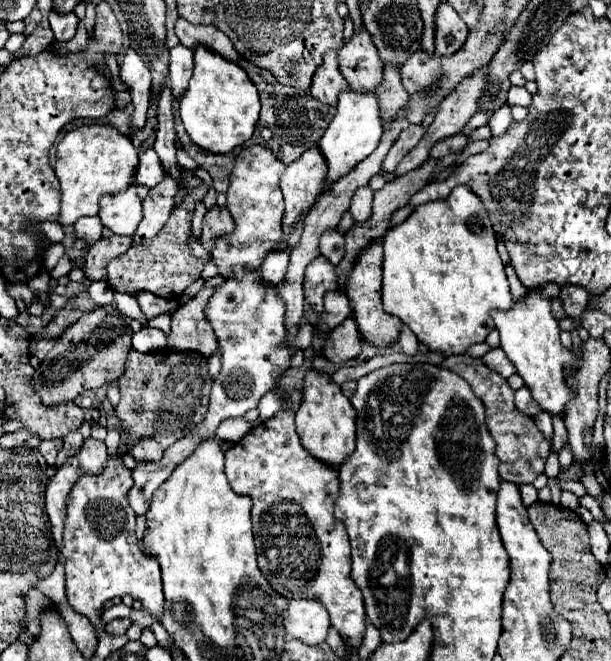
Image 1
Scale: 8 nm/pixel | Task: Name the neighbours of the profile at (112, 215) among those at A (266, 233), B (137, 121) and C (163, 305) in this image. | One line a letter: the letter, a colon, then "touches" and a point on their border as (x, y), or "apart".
A: apart
B: apart
C: apart

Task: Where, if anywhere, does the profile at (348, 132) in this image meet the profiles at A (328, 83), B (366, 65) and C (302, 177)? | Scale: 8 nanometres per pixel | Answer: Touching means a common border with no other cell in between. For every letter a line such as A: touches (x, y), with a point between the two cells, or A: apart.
A: touches (338, 95)
B: touches (361, 90)
C: touches (325, 160)

